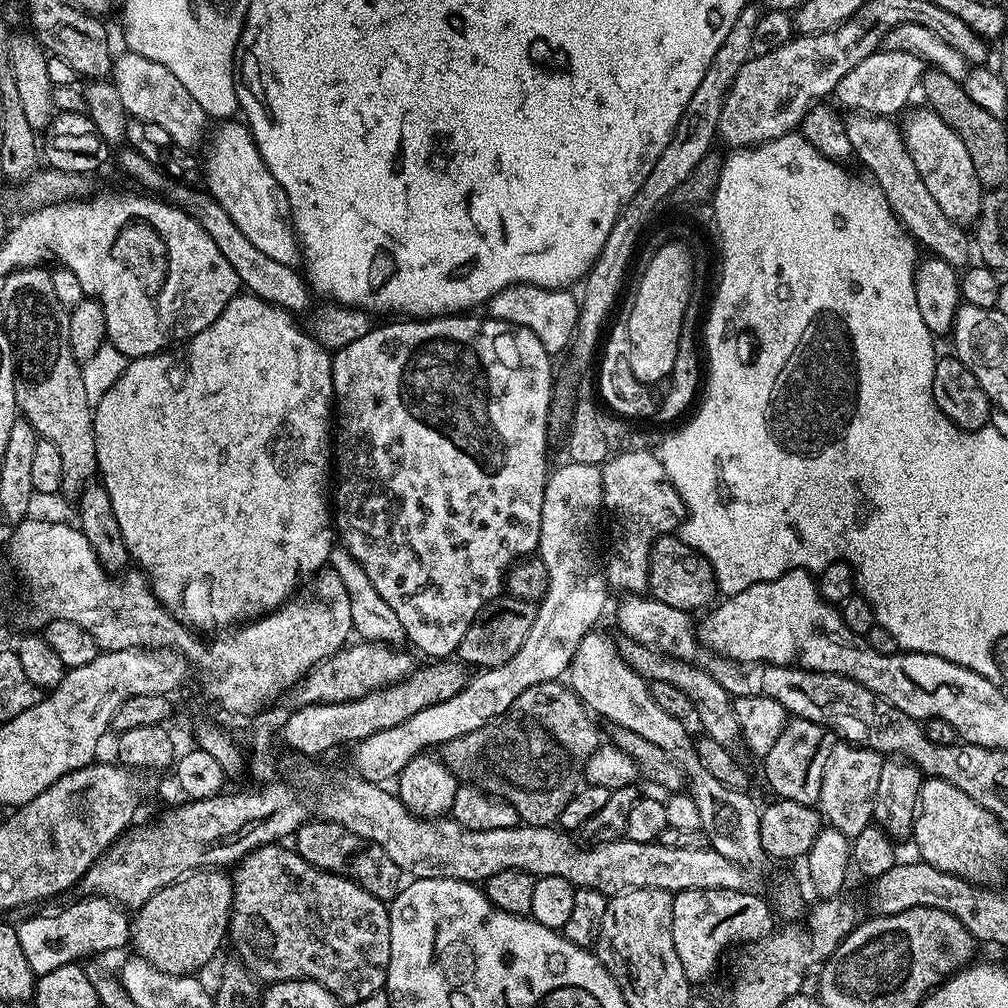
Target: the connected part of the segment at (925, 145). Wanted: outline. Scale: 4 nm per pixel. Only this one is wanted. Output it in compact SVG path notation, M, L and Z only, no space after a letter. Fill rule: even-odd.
M923 111L914 113L902 124L904 145L914 160L914 166L918 166L918 174L922 174L922 182L926 182L926 190L930 190L930 198L942 206L942 214L958 225L975 225L980 219L986 188L980 183L978 170L974 170L970 150L966 150L962 138L958 138L958 134L954 134L954 130L950 130L936 112Z

